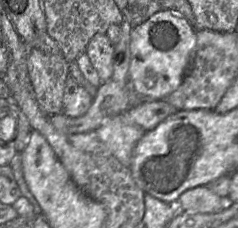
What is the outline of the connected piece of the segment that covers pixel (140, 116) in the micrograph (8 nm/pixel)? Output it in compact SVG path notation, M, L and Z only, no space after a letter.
M144 99L123 113L125 118L145 131L154 129L158 124L178 110L165 99Z

